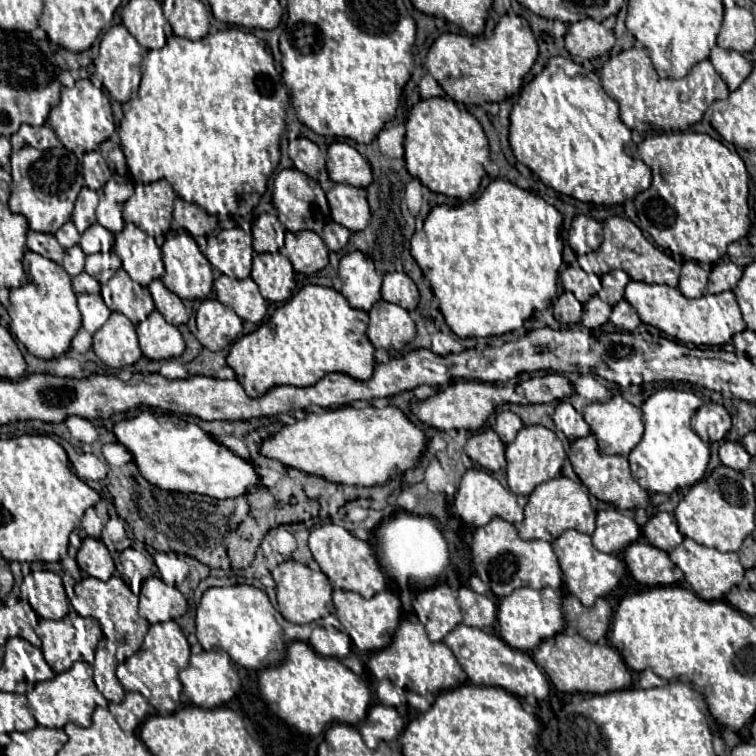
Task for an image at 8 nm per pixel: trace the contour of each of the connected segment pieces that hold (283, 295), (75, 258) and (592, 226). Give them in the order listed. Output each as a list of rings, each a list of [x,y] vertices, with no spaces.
[[[255,254],[251,278],[269,302],[285,302],[295,288],[295,270],[283,254]]]
[[[73,246],[73,248],[65,250],[65,258],[63,258],[61,266],[65,268],[65,272],[69,276],[77,276],[79,272],[83,272],[83,264],[85,264],[85,254],[79,246]]]
[[[577,216],[572,221],[568,244],[579,256],[593,252],[601,245],[603,226],[589,216]]]

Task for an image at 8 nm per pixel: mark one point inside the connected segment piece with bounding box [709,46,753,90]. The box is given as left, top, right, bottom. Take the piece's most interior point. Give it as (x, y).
(732, 67)

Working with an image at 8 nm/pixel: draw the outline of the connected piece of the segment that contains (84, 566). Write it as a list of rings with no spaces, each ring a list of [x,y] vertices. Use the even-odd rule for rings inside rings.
[[[97,538],[83,540],[83,546],[77,552],[77,564],[83,572],[99,580],[109,580],[115,572],[115,564],[107,546]]]

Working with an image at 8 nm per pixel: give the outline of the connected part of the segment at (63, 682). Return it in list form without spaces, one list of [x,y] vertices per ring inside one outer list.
[[[75,662],[71,670],[57,674],[53,680],[39,682],[31,692],[27,692],[31,714],[37,724],[47,728],[63,728],[67,722],[75,722],[77,726],[91,726],[91,714],[97,706],[107,708],[109,702],[103,694],[99,694],[93,682],[93,668],[87,662]]]

